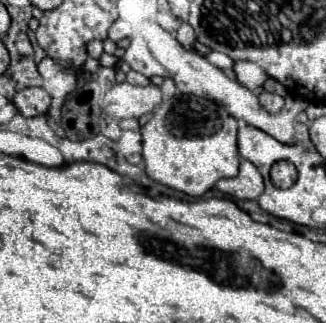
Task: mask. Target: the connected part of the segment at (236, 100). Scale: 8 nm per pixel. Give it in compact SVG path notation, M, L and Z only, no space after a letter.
M150 23L150 32L134 33L132 39L130 39L130 47L124 51L122 55L122 61L126 61L134 71L146 75L146 77L152 77L152 75L162 75L162 77L170 77L176 87L182 91L182 93L188 93L188 95L196 95L196 97L208 97L212 101L216 101L218 105L222 105L232 117L252 125L252 127L258 127L266 133L270 133L272 137L276 137L278 141L284 141L284 143L292 143L292 137L294 137L294 119L298 113L302 113L306 107L308 107L308 101L306 99L300 99L300 97L286 97L286 105L284 109L278 113L278 115L272 115L268 113L258 97L242 87L236 79L230 79L222 73L222 69L214 67L212 63L208 63L202 55L194 53L194 51L188 51L184 49L168 31L164 31L158 23Z

